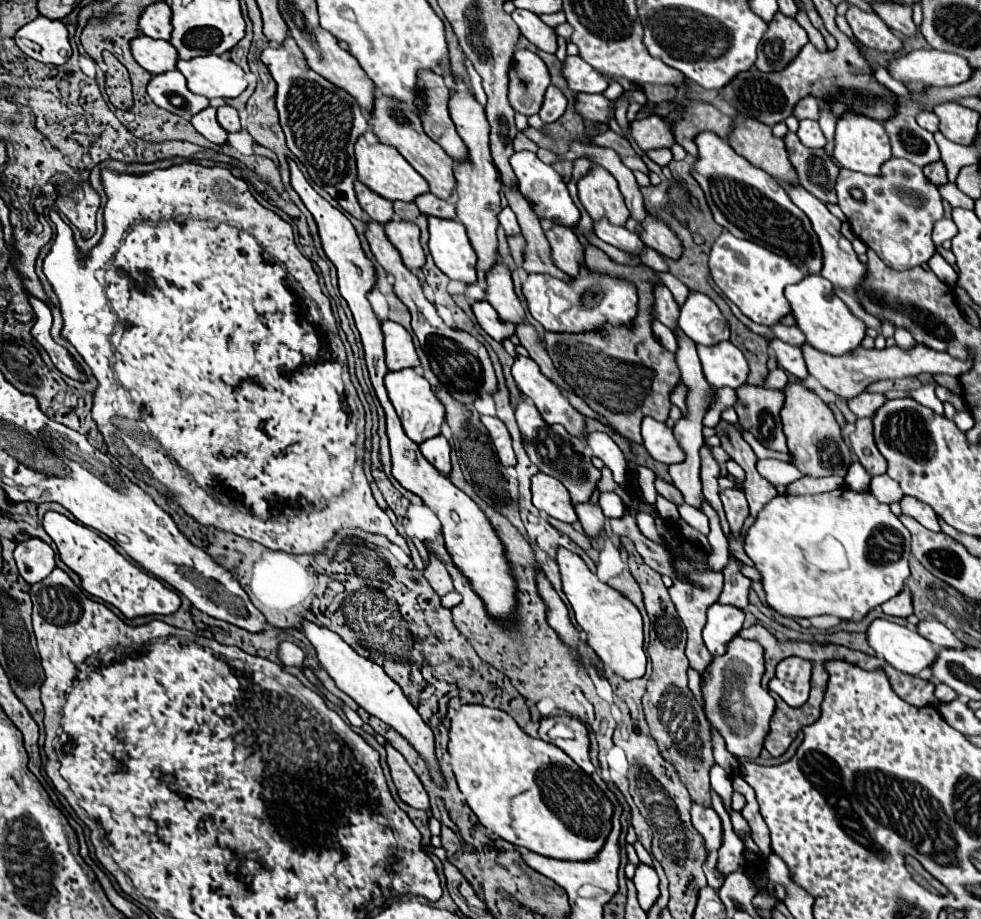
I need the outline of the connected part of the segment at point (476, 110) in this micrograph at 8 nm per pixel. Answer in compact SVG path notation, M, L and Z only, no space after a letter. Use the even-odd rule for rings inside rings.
M455 76L451 86L451 100L449 100L449 114L451 120L463 138L469 158L465 162L455 162L455 180L457 180L457 220L465 226L469 242L477 254L477 276L479 284L485 284L487 270L497 262L497 214L501 212L501 180L497 174L497 168L493 166L493 158L489 152L489 124L485 118L483 106L475 100L471 88L463 82L463 78Z

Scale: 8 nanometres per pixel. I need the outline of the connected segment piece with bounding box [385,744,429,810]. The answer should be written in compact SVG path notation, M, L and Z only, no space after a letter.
M389 744L385 746L385 750L387 750L387 764L391 768L391 778L395 782L399 798L405 804L409 804L411 808L429 810L429 796L427 796L421 780L417 778L417 774L407 764L407 760Z

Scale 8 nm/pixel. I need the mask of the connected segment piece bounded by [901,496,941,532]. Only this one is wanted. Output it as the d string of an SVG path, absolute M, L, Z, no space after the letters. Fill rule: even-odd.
M905 496L901 500L901 512L915 518L919 524L923 524L925 528L933 530L933 532L941 532L941 526L939 526L939 520L937 520L937 514L933 514L933 508L915 500L915 498L909 498Z

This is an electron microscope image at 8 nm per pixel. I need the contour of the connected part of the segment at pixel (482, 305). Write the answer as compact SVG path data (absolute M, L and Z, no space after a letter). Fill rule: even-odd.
M477 302L473 304L473 312L477 316L479 326L497 342L503 342L507 338L511 338L515 334L515 326L511 322L503 322L499 318L499 314L493 310L493 306L489 302Z

